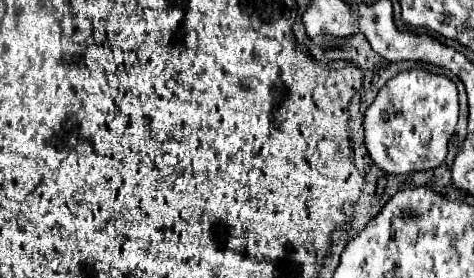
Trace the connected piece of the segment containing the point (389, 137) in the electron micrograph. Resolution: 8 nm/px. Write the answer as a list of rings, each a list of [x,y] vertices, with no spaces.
[[[424,70],[400,72],[386,82],[386,86],[378,92],[378,98],[366,110],[364,116],[366,150],[374,164],[388,174],[432,170],[446,160],[448,140],[456,130],[456,122],[458,122],[458,90],[454,80]]]

